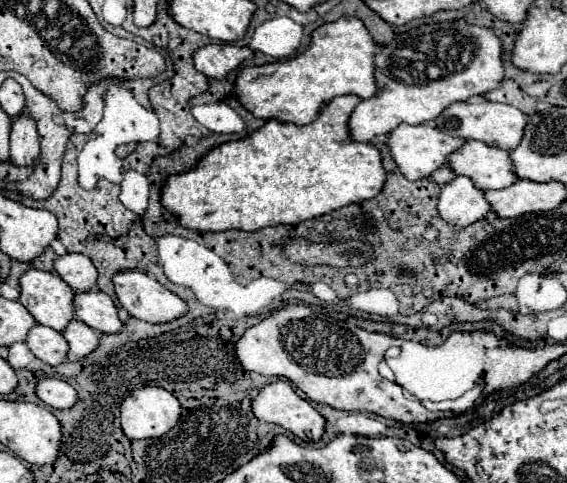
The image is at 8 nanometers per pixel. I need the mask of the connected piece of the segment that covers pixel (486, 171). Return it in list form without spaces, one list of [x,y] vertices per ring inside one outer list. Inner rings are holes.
[[[465,141],[449,155],[447,165],[455,175],[473,179],[473,185],[481,187],[481,191],[505,189],[517,181],[509,151],[487,147],[483,141]]]

